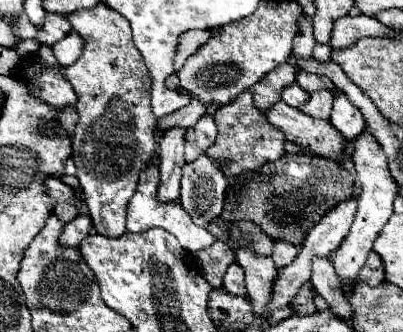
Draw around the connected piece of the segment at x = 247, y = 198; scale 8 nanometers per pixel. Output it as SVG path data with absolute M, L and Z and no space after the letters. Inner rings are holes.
M286 153L278 161L266 163L260 171L244 173L238 179L238 189L230 187L224 201L224 211L220 219L224 223L234 221L254 221L272 239L286 239L294 245L302 245L306 231L320 221L326 211L344 199L352 199L354 177L344 171L338 163L308 155L308 153ZM300 221L300 225L294 225Z

